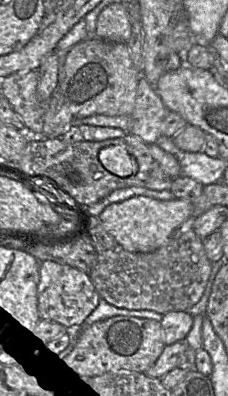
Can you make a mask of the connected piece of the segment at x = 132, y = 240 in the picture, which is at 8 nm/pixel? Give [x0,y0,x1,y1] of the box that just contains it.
[98,196,193,253]

